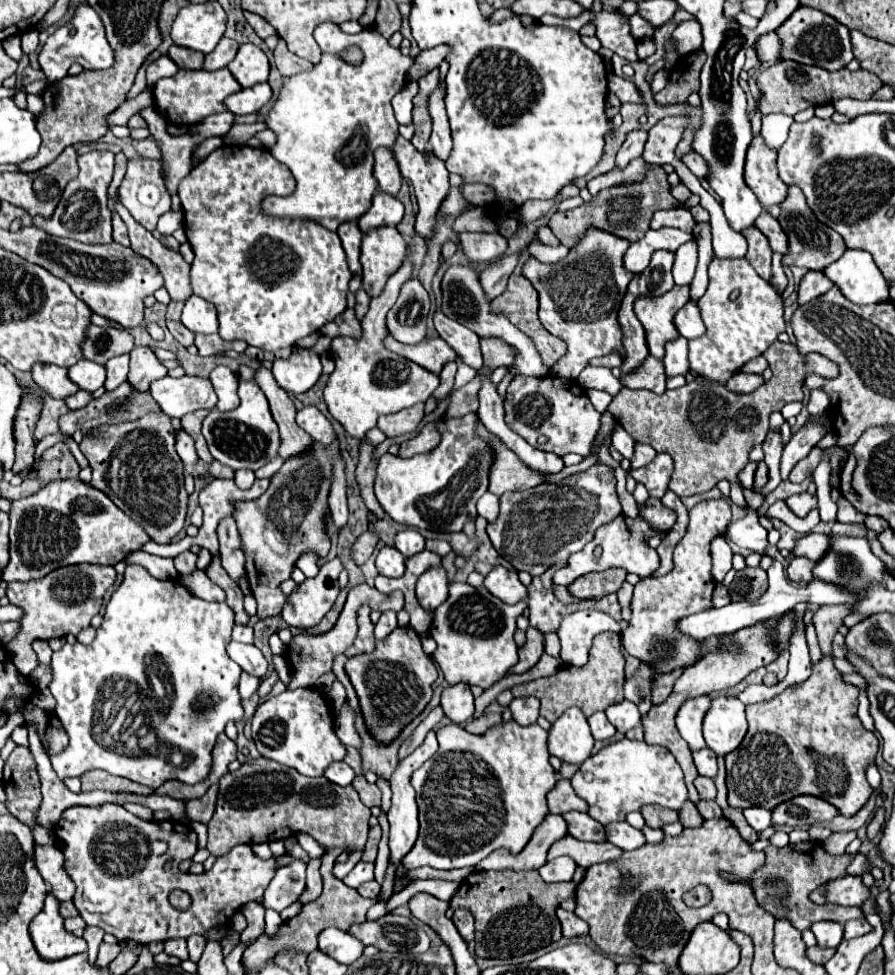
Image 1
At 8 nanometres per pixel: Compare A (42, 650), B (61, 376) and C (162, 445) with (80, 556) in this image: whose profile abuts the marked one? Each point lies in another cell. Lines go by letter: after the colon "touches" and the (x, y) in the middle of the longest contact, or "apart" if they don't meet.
A: apart
B: apart
C: touches (121, 509)

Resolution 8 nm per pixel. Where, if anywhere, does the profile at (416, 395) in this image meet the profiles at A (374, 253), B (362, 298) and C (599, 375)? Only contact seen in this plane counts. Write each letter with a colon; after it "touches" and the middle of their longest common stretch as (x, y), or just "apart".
A: touches (389, 277)
B: touches (368, 309)
C: apart

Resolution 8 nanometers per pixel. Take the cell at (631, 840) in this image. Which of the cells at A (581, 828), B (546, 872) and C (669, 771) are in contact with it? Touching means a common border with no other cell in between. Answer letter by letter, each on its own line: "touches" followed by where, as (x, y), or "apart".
A: touches (604, 831)
B: apart
C: touches (614, 821)

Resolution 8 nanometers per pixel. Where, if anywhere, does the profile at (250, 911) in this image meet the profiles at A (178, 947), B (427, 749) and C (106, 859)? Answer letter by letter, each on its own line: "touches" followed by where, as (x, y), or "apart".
A: apart
B: apart
C: touches (248, 902)

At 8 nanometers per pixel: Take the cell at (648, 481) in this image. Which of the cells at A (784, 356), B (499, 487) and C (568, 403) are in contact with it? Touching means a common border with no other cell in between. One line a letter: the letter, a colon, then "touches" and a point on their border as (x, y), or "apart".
A: touches (673, 465)
B: apart
C: apart

